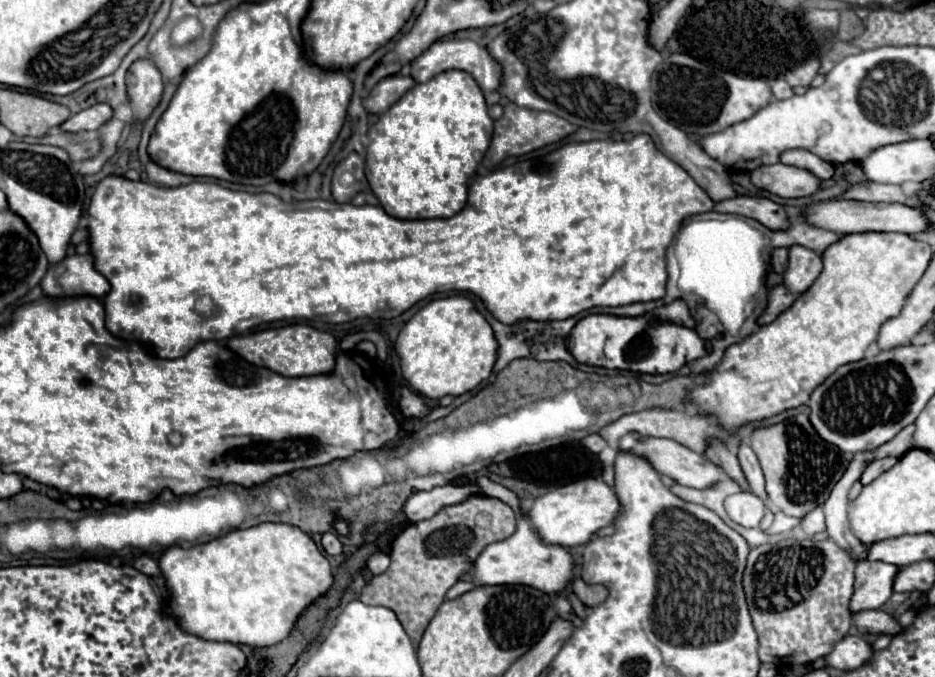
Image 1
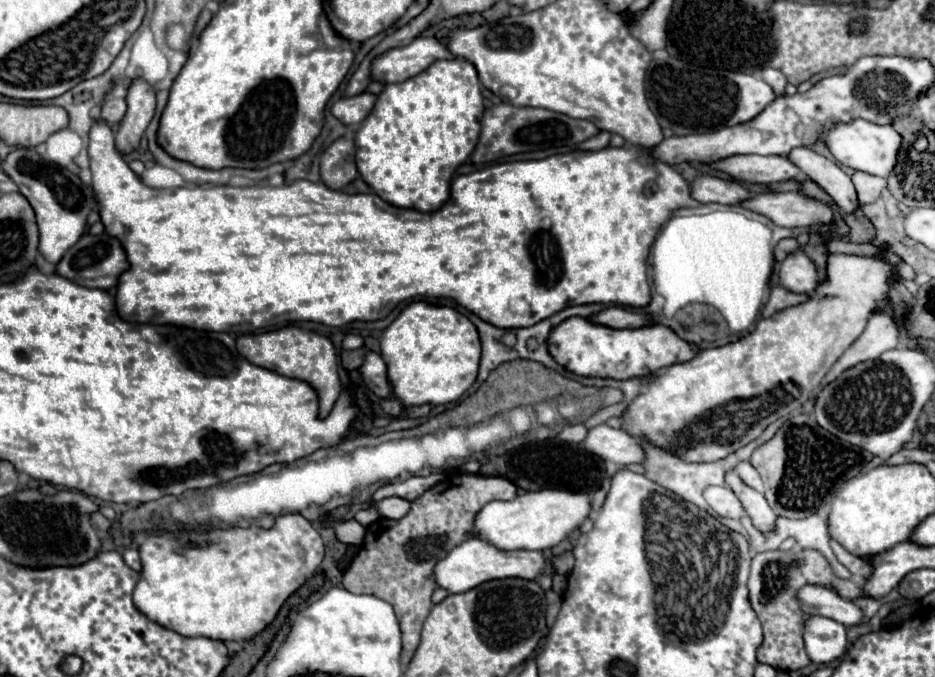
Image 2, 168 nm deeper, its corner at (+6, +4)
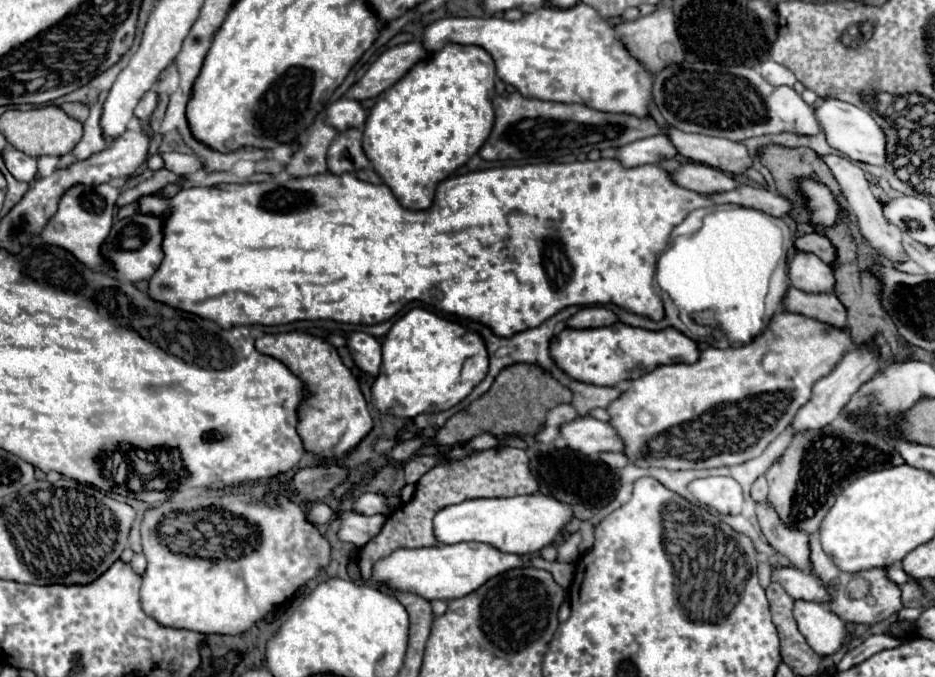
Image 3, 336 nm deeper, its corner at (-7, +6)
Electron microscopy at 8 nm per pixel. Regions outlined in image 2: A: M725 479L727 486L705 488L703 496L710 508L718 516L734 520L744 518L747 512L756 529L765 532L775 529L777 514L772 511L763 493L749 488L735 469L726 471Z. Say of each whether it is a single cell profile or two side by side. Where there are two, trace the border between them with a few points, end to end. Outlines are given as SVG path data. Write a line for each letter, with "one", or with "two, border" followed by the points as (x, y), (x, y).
A: two, border (726, 486), (737, 497), (745, 512)

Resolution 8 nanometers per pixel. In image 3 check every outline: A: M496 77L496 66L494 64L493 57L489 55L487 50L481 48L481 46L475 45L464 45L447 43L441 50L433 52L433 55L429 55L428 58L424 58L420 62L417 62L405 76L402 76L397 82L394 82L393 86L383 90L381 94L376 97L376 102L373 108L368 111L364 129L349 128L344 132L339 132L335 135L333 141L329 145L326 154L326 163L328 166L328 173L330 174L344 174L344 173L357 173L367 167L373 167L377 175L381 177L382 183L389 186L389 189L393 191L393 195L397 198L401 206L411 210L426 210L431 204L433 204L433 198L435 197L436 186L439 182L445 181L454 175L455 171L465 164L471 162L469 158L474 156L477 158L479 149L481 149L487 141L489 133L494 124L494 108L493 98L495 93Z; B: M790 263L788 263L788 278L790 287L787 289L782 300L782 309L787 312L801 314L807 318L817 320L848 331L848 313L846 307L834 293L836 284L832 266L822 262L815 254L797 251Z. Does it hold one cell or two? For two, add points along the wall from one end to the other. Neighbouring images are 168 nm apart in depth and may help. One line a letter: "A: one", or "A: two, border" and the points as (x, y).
A: two, border (362, 129), (361, 147), (370, 166)
B: two, border (790, 287), (796, 287), (809, 293), (833, 292)

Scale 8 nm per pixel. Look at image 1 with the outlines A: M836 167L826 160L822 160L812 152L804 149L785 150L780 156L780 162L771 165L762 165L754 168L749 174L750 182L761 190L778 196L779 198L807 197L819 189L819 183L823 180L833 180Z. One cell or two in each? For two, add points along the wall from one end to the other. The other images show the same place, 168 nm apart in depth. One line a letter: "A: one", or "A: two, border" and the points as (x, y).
A: two, border (780, 162), (802, 167), (815, 175), (820, 181)

